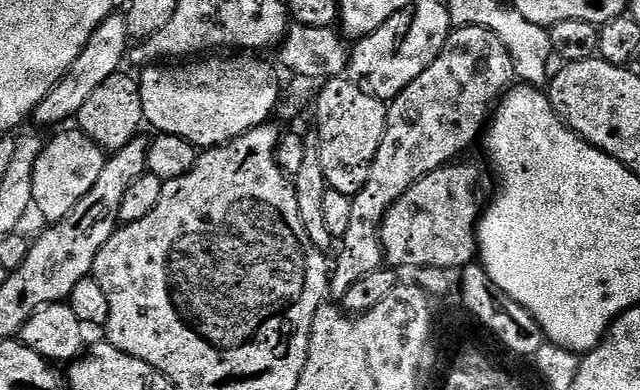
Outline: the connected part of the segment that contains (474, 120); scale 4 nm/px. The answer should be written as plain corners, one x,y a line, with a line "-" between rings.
460,27
451,33
438,59
428,68
424,68
424,72
420,72
420,76
416,76
416,80
412,80
412,84
408,84
408,88
400,91
389,103
384,140
376,152
372,172
368,174
368,184
352,199
352,220
348,224
348,232
340,240
340,246
343,246
342,259
332,266
329,293
333,297
335,294
335,299
341,300
348,288
352,288
352,284
383,265
380,237
382,218
418,180
428,176
434,169
453,163
459,156
465,155
462,153
477,138
479,141
483,137
496,109
496,103
511,89
514,81
512,59
499,36
486,27

